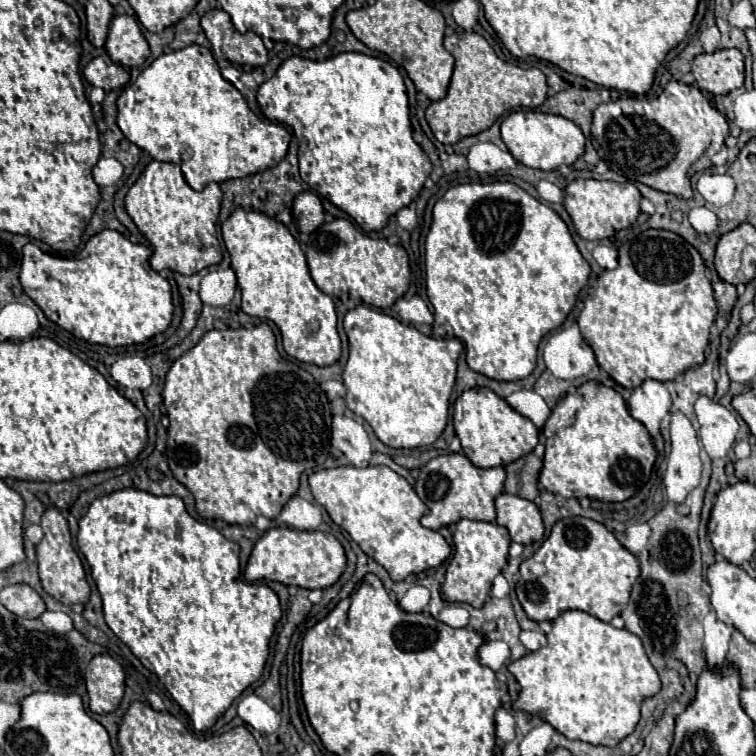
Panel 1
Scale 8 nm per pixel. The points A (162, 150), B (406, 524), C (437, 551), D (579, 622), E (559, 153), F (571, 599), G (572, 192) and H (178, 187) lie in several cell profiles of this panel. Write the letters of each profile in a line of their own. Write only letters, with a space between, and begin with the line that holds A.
A
B C
D
E
F
G
H

